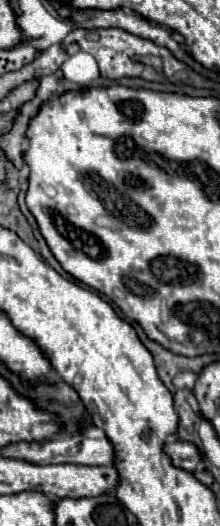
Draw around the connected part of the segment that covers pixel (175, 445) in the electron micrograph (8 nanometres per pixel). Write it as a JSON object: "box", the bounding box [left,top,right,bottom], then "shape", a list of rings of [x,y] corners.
{"box":[164,440,203,472],"shape":[[[179,440],[166,442],[164,451],[165,454],[171,458],[171,464],[173,464],[173,466],[183,468],[183,470],[187,470],[187,472],[195,472],[197,466],[203,462],[201,452],[199,452],[197,446],[191,444],[191,442]]]}

